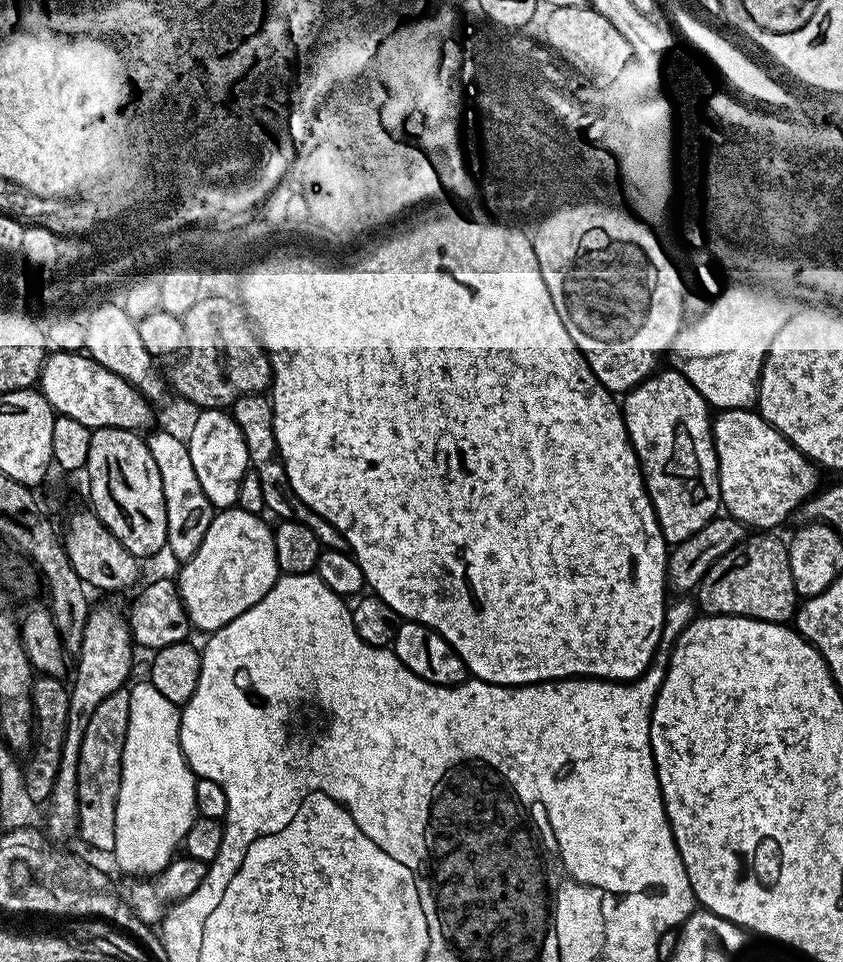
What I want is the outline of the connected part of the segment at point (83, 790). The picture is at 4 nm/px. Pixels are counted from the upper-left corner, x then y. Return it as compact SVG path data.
M128 688L114 690L90 714L90 722L86 722L86 734L82 734L80 753L78 754L78 816L77 828L79 838L85 840L92 848L111 854L114 850L114 810L118 806L118 786L122 774L122 750L126 742L126 730L130 718L130 694Z

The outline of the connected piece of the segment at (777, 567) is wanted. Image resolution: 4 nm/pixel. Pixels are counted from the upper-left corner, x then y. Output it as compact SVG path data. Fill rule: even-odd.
M752 534L734 546L700 580L698 608L709 616L745 616L775 624L788 624L795 617L798 597L794 574L790 574L788 545L776 534Z

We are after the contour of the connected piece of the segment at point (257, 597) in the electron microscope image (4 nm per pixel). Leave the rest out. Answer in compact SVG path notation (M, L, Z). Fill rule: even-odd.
M238 506L217 511L198 550L179 565L180 573L174 576L174 583L180 607L195 631L197 628L203 634L211 634L234 622L238 614L246 614L250 606L262 602L280 579L278 558L274 558L273 525L264 518Z

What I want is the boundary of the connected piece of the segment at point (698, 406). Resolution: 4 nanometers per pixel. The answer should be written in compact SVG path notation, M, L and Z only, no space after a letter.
M657 370L623 397L622 411L630 442L640 459L640 471L644 473L644 485L656 511L660 529L669 545L681 544L686 538L698 534L706 522L721 511L720 483L718 482L718 458L712 441L713 413L710 405L694 390L694 386L679 370Z

